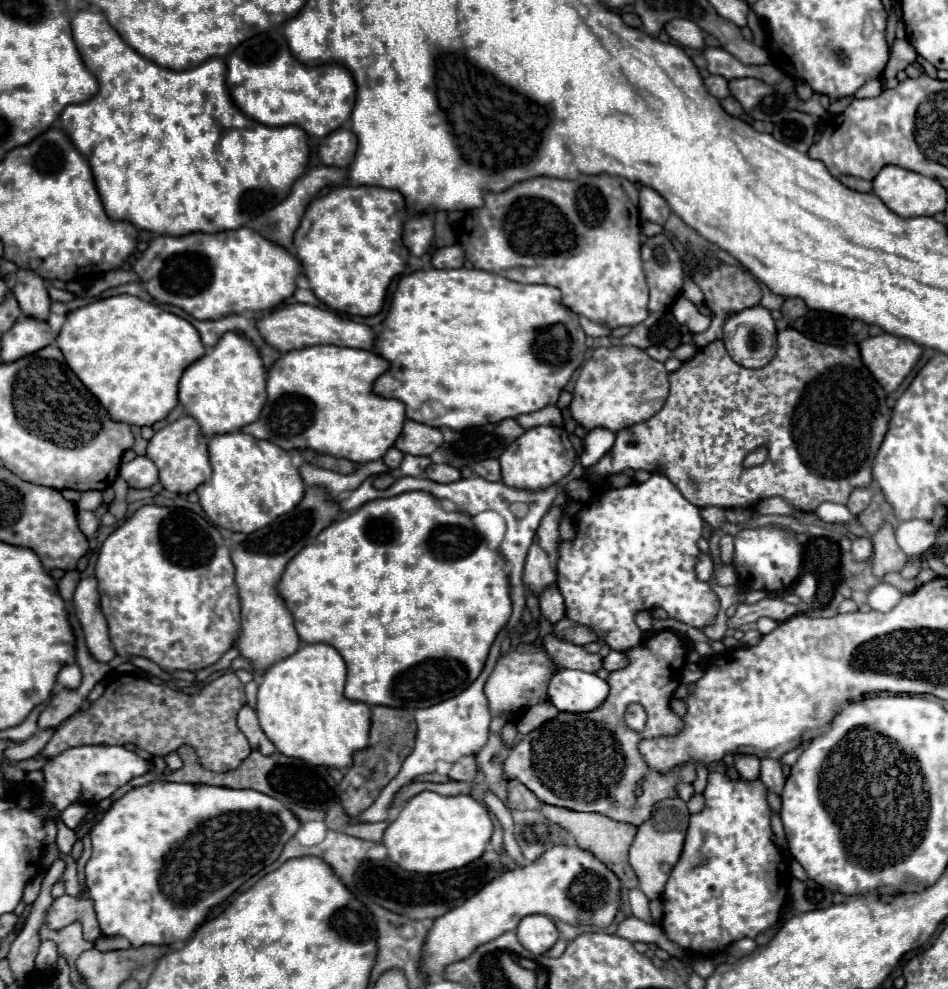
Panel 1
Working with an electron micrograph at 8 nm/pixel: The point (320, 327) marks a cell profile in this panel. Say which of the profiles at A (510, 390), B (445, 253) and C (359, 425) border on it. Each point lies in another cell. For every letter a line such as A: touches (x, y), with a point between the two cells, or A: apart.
A: touches (373, 340)
B: apart
C: touches (328, 343)

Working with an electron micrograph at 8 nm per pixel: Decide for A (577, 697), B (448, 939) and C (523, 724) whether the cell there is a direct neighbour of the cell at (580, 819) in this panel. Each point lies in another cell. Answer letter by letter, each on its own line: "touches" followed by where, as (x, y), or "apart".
A: apart
B: touches (601, 862)
C: apart

